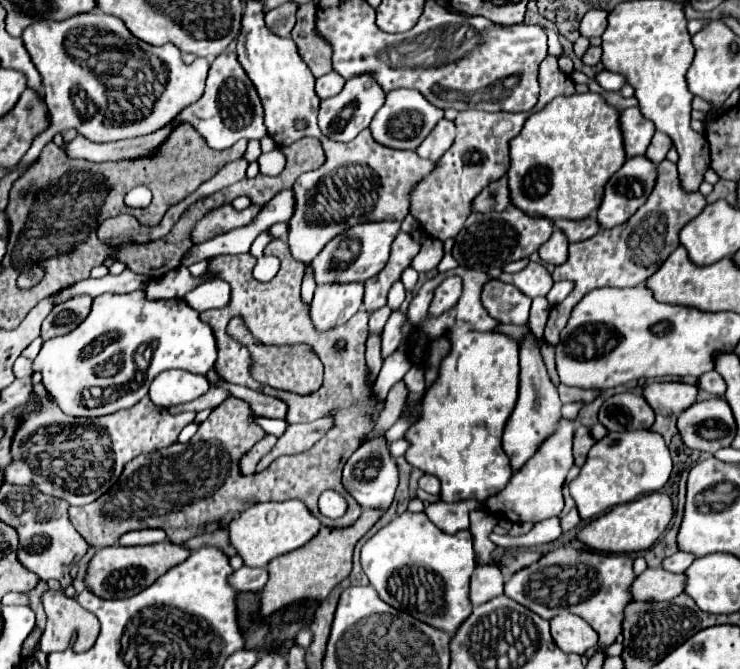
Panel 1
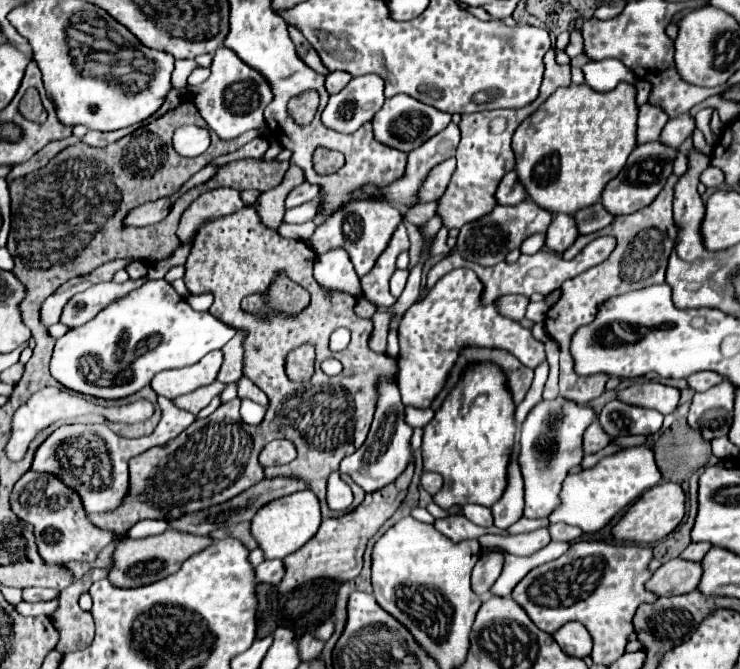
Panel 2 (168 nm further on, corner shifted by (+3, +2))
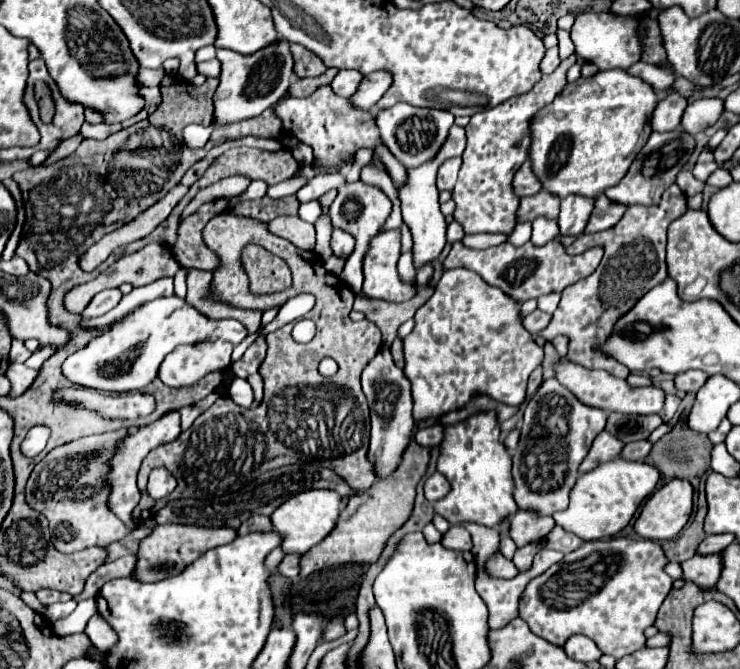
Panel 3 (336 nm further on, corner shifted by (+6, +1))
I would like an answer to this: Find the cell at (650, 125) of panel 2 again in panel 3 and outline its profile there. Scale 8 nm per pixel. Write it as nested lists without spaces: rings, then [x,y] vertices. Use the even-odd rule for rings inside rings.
[[[679,93],[667,95],[655,107],[655,113],[651,117],[651,129],[653,131],[673,131],[675,127],[679,127],[685,107],[687,107],[687,99],[683,95]]]

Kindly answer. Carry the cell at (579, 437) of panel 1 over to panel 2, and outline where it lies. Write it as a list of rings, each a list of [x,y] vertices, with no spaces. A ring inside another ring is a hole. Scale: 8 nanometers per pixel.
[[[594,422],[594,424],[586,430],[586,434],[584,434],[584,454],[594,454],[594,452],[606,448],[612,440],[614,440],[614,438],[608,436],[598,422]]]

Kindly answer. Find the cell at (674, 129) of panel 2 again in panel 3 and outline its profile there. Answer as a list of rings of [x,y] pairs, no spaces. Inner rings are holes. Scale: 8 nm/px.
[[[713,97],[695,99],[687,105],[687,111],[683,113],[683,123],[679,125],[679,129],[687,131],[689,135],[697,135],[705,131],[709,125],[717,123],[721,113],[723,113],[721,99],[713,99]]]

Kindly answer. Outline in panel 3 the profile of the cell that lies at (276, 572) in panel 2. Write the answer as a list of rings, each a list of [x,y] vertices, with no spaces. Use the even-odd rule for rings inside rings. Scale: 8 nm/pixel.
[[[285,555],[283,561],[277,565],[277,571],[287,579],[295,579],[299,575],[299,557],[301,555]]]

